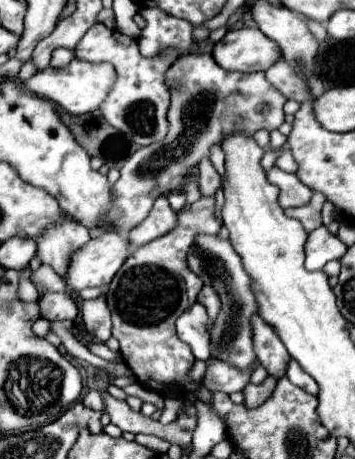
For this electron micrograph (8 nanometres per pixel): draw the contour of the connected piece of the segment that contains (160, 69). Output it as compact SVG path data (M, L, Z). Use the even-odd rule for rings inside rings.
M103 23L91 27L85 37L77 43L75 55L83 61L93 63L113 63L117 69L117 83L113 85L109 97L99 107L109 125L129 135L129 139L137 145L151 145L167 135L167 109L169 109L169 91L165 85L165 71L171 67L171 57L155 57L147 59L139 53L139 45L135 39L119 33L117 29L107 29Z

